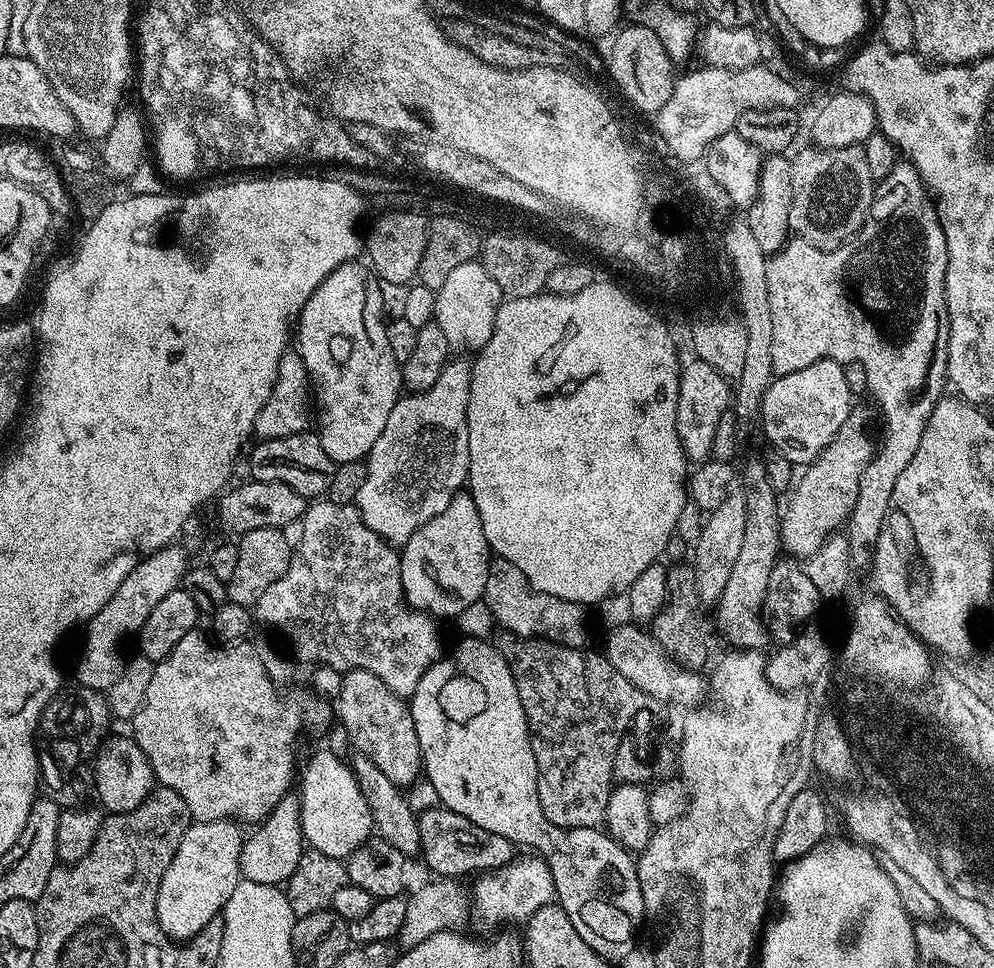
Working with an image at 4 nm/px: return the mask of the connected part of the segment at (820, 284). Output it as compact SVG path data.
M907 162L899 163L885 174L881 184L879 181L879 191L875 193L868 216L864 219L864 225L853 235L856 236L853 240L851 237L841 248L826 252L823 248L814 246L810 242L792 238L779 252L768 256L766 290L770 298L770 322L772 323L770 358L772 359L772 371L776 376L794 374L794 370L802 370L802 366L821 362L839 362L844 356L856 356L856 352L868 352L868 344L880 344L880 352L884 352L884 336L880 336L880 332L876 332L876 328L872 328L872 324L868 324L868 320L888 320L888 336L892 336L892 340L900 340L900 336L904 336L904 344L908 344L908 340L916 340L916 336L920 336L920 340L924 340L924 344L947 344L948 330L947 327L942 326L942 321L946 316L944 311L944 283L948 265L946 238L936 213L933 197L921 182L915 166Z

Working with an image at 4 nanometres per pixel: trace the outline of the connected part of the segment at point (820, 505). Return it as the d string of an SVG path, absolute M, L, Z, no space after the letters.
M860 406L842 422L842 430L820 451L820 455L799 473L780 517L780 542L783 551L792 558L812 557L830 534L849 519L858 498L863 471L874 457L872 416Z

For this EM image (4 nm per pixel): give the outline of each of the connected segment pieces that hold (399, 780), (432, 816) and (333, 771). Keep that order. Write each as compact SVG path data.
M353 668L351 672L345 672L341 678L341 692L334 700L334 712L340 716L340 724L348 731L348 736L352 739L355 751L359 755L370 758L390 782L401 786L411 786L421 779L422 765L424 759L418 746L418 730L414 730L414 718L411 707L406 703L405 697L394 695L391 690L384 685L382 678L374 678L370 670Z
M443 806L428 808L417 815L420 856L428 863L428 868L440 878L463 878L471 872L481 874L495 868L506 866L514 859L513 841L502 838L502 834L493 834L482 826L474 826L470 818L454 814L454 810Z
M316 752L298 780L301 830L309 849L344 860L373 835L372 811L351 767L332 752Z

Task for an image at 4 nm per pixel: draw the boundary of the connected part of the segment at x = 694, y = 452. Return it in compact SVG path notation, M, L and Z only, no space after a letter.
M689 359L680 369L678 382L678 410L676 411L676 429L682 442L682 450L689 461L704 462L711 457L714 446L714 430L718 430L718 421L722 414L730 410L734 392L729 377L722 375L705 360Z

